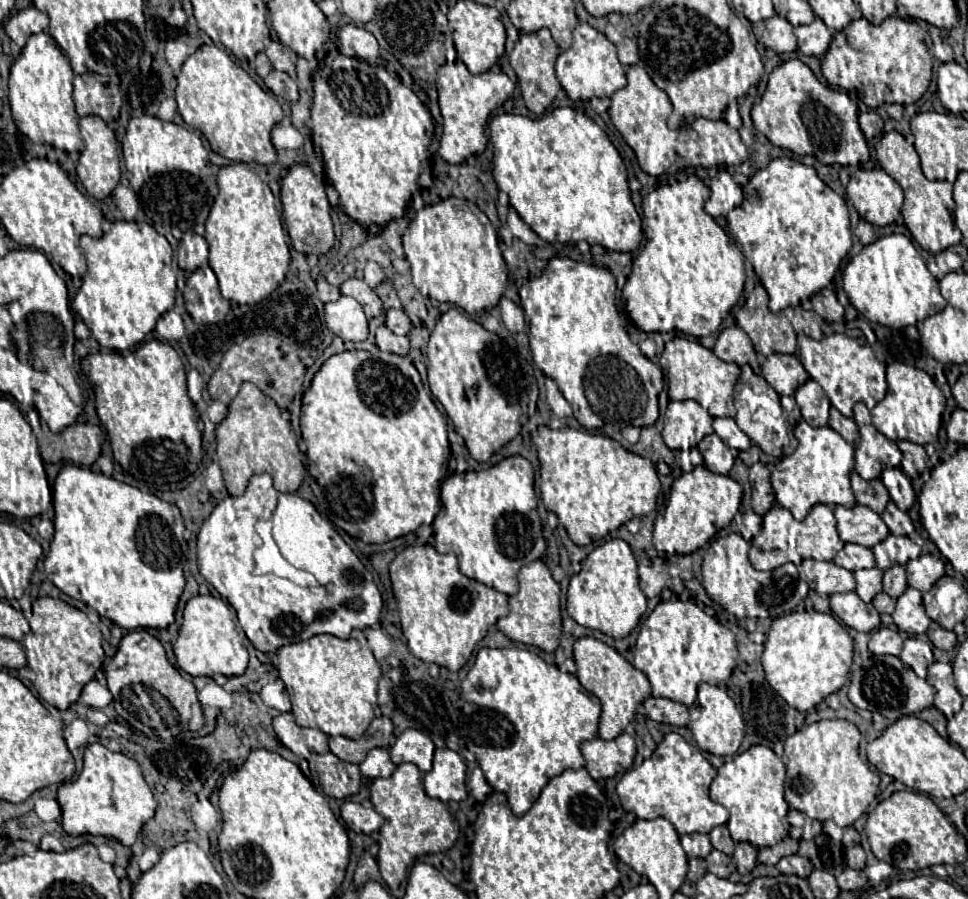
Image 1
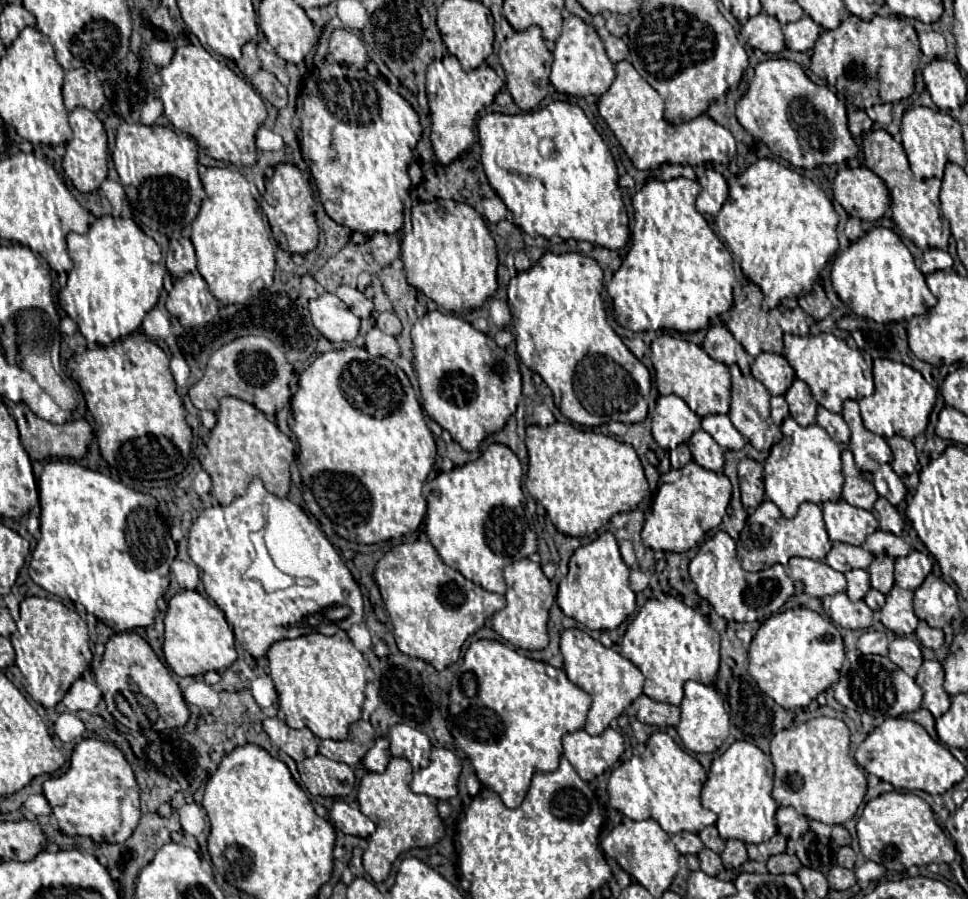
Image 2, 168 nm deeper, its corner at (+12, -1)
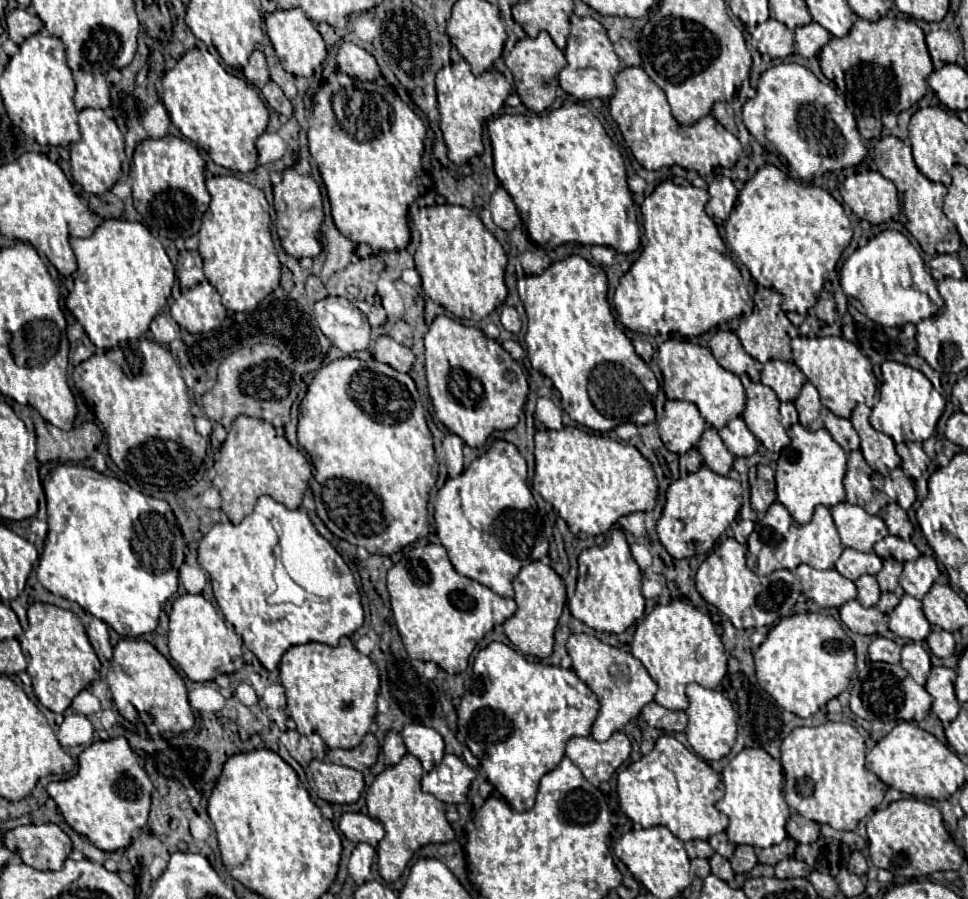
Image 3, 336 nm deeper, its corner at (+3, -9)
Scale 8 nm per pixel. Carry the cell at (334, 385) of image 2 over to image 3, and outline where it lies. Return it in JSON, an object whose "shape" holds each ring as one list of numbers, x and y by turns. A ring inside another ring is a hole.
{"shape":[[354,357,336,359,330,365,322,367,316,373,314,381,308,387,306,397,300,403,300,413,298,413,298,445,302,449,306,449,306,453,310,455,310,461,312,461,312,465,316,469,314,479,322,485,322,499,324,499,328,517,342,531,338,535,340,539,344,539,344,541,348,541,352,545,364,547,372,555,374,553,376,555,392,555,392,553,400,551,402,547,406,547,406,545,410,545,410,543,414,543,414,541,418,541,418,539,422,539,422,537,428,535,428,509,426,509,426,505,428,505,428,493,434,487,436,477,438,477,438,461,436,461,436,455,434,455,432,433,426,427,424,407,422,407,418,389,416,389,416,385,414,385,414,381,412,381,410,375,394,371,390,365,378,363,374,359,372,361,362,361,362,359,354,359]]}

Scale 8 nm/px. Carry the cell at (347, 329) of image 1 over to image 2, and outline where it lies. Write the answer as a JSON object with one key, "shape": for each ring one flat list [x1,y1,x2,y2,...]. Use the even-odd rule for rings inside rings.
{"shape":[[333,293,309,301,309,311,317,331,329,341,351,343,359,333,359,317]]}

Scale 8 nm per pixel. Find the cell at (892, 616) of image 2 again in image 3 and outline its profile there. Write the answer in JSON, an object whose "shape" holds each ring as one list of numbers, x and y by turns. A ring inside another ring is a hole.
{"shape":[[902,595,898,607,890,613,890,631,902,639,924,641,930,633,930,623,924,617,922,603,912,595]]}

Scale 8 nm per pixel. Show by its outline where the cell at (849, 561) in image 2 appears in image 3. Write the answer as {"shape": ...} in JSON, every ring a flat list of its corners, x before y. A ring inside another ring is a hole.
{"shape":[[844,549,840,559,836,561,836,571,848,577,850,581,856,581,862,575,876,575,882,569,882,559,870,553,862,553,856,549]]}

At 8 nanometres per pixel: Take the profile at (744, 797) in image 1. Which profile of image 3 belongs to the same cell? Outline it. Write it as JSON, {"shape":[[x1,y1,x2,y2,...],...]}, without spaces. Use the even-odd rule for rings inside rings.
{"shape":[[748,747,740,751,722,771,722,781,726,785,724,797,716,803,718,811,728,815,730,825,726,835,732,843,752,845,752,847,772,847,786,839,786,821,790,809,784,801,784,775,782,765,770,757,760,747]]}

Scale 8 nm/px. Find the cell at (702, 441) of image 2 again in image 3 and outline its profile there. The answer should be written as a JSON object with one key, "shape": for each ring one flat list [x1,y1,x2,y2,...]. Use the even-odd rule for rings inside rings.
{"shape":[[714,427,706,429,702,433,702,439,698,443,698,451,704,457,706,465,718,473,718,475,728,475,728,471,732,469,734,463,734,455,728,451,728,447,724,445,724,441,720,439,718,431]]}

